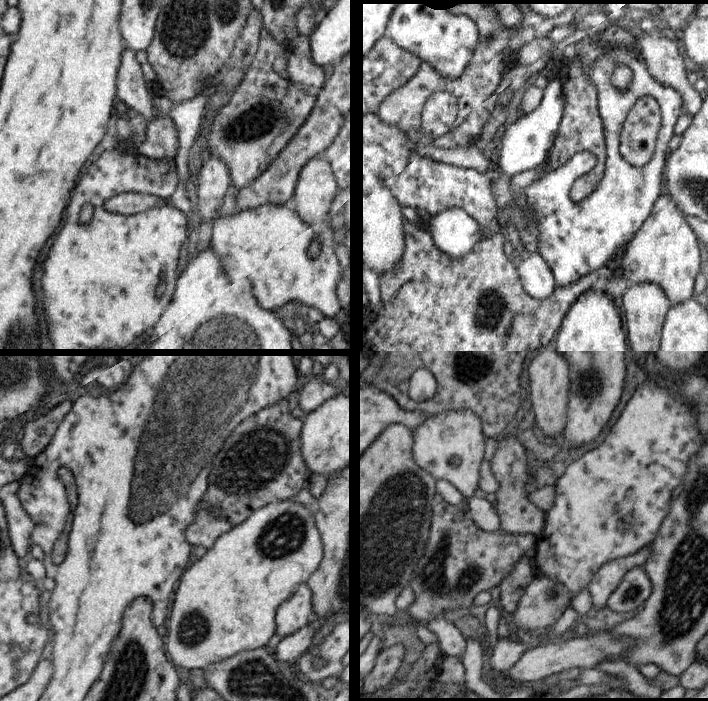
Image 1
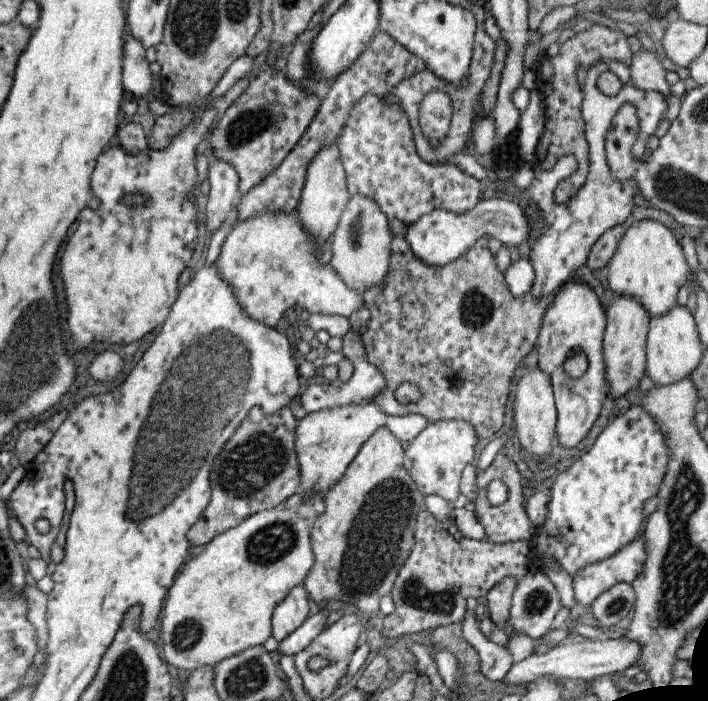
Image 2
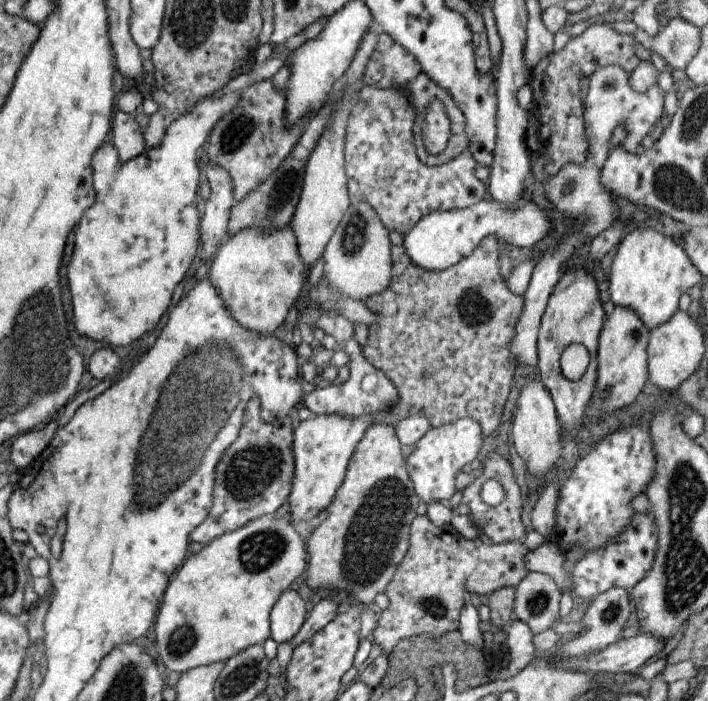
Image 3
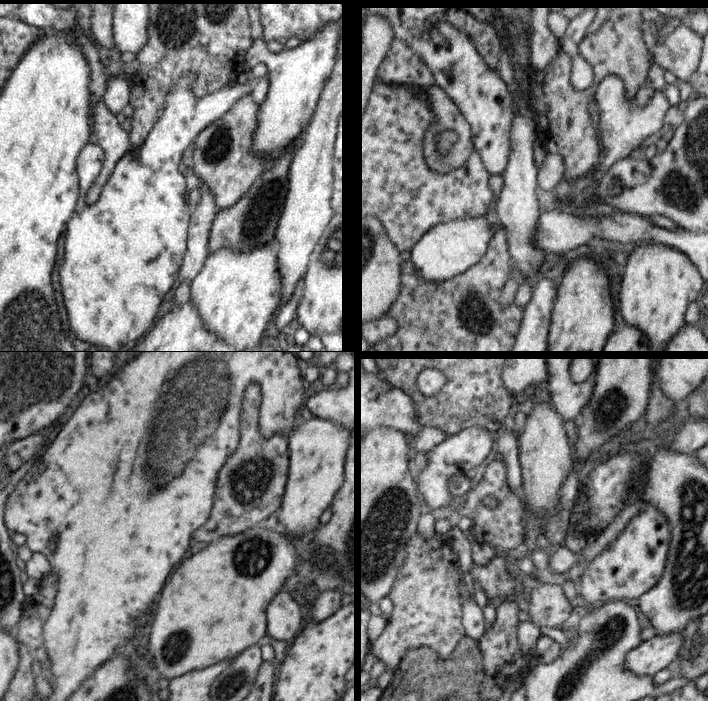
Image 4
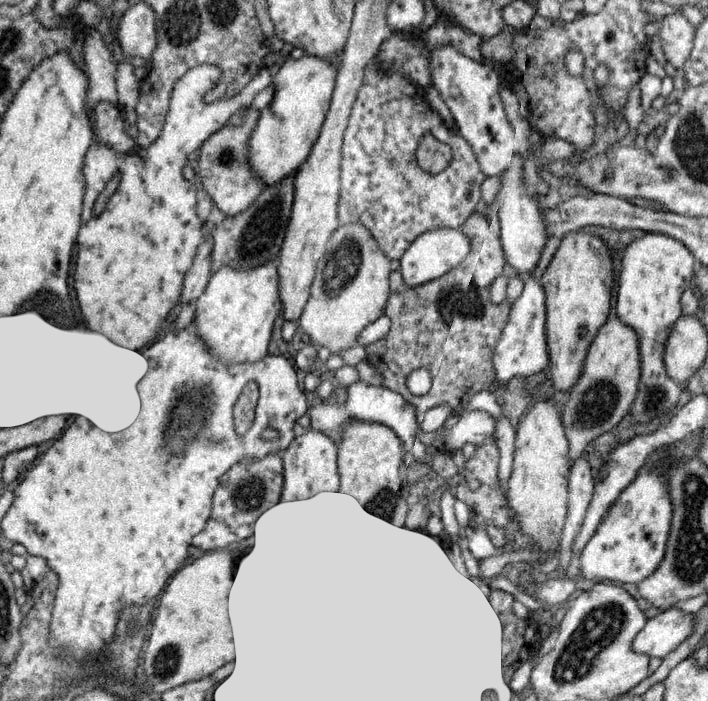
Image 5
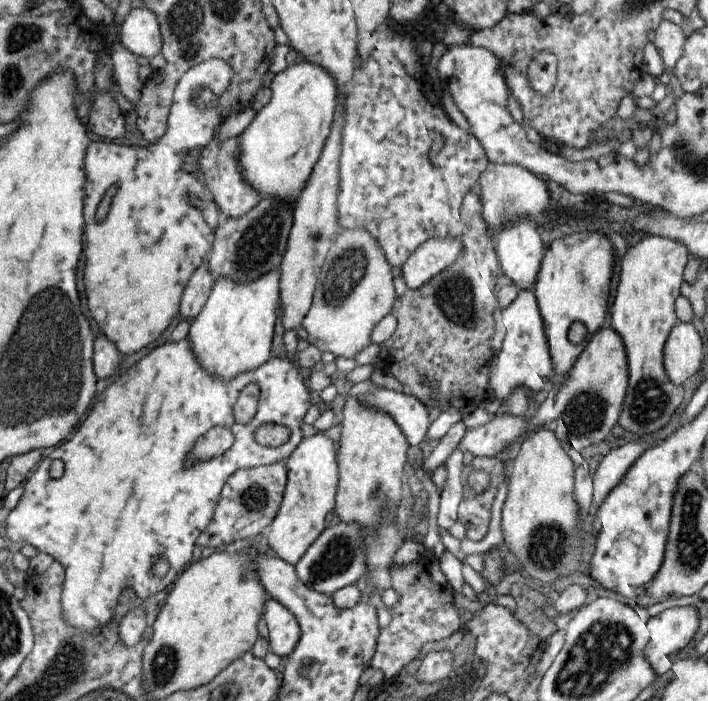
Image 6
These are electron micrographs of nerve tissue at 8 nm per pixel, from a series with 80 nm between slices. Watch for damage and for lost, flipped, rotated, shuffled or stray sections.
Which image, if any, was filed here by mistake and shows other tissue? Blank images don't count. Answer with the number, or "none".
none

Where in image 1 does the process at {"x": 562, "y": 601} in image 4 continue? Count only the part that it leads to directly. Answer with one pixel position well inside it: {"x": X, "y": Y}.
{"x": 543, "y": 601}

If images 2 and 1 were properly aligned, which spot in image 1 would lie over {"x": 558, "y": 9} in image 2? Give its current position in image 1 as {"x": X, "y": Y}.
{"x": 559, "y": 17}

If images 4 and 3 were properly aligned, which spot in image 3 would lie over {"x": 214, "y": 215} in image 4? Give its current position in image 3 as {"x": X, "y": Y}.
{"x": 227, "y": 211}

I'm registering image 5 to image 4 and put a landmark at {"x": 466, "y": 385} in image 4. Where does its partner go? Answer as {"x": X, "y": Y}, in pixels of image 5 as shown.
{"x": 462, "y": 369}

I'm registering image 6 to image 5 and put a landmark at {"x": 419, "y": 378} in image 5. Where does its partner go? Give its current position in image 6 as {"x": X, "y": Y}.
{"x": 425, "y": 376}

